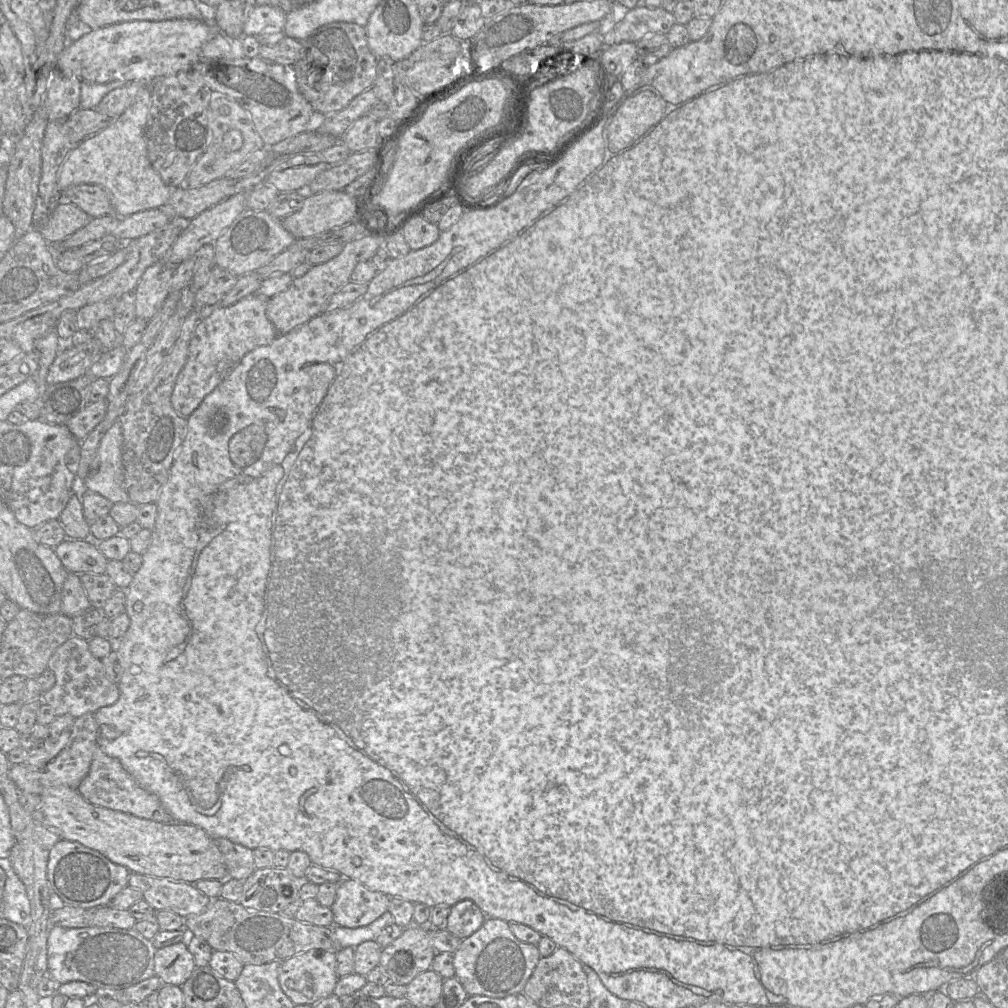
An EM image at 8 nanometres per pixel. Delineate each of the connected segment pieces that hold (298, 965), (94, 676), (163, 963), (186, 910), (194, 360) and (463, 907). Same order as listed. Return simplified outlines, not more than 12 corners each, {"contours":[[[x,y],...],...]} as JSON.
{"contours":[[[308,950],[282,961],[279,984],[295,1005],[333,995],[336,953]],[[72,635],[48,661],[42,694],[57,716],[114,704],[118,685]],[[184,942],[156,950],[154,973],[182,986],[196,968]],[[136,873],[139,889],[156,912],[183,918],[213,900],[190,884]],[[267,299],[196,326],[171,403],[188,418],[242,358],[278,336]],[[473,901],[451,907],[442,928],[463,940],[486,915]]]}

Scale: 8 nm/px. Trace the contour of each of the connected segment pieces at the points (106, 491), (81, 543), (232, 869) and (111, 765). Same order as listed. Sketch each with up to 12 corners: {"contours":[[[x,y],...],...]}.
{"contours":[[[118,420],[79,482],[113,503],[129,502]],[[92,539],[54,548],[69,573],[106,573],[108,559]],[[214,838],[229,878],[245,881],[256,869],[253,850]],[[95,749],[77,791],[96,806],[160,823],[159,798]]]}

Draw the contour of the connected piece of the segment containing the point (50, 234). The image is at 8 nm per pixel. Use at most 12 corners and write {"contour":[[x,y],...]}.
{"contour":[[62,200],[39,231],[58,244],[89,219]]}

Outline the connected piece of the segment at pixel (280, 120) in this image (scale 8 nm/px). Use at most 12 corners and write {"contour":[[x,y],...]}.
{"contour":[[201,58],[191,69],[251,114],[264,147],[306,131],[314,109],[291,65]]}

